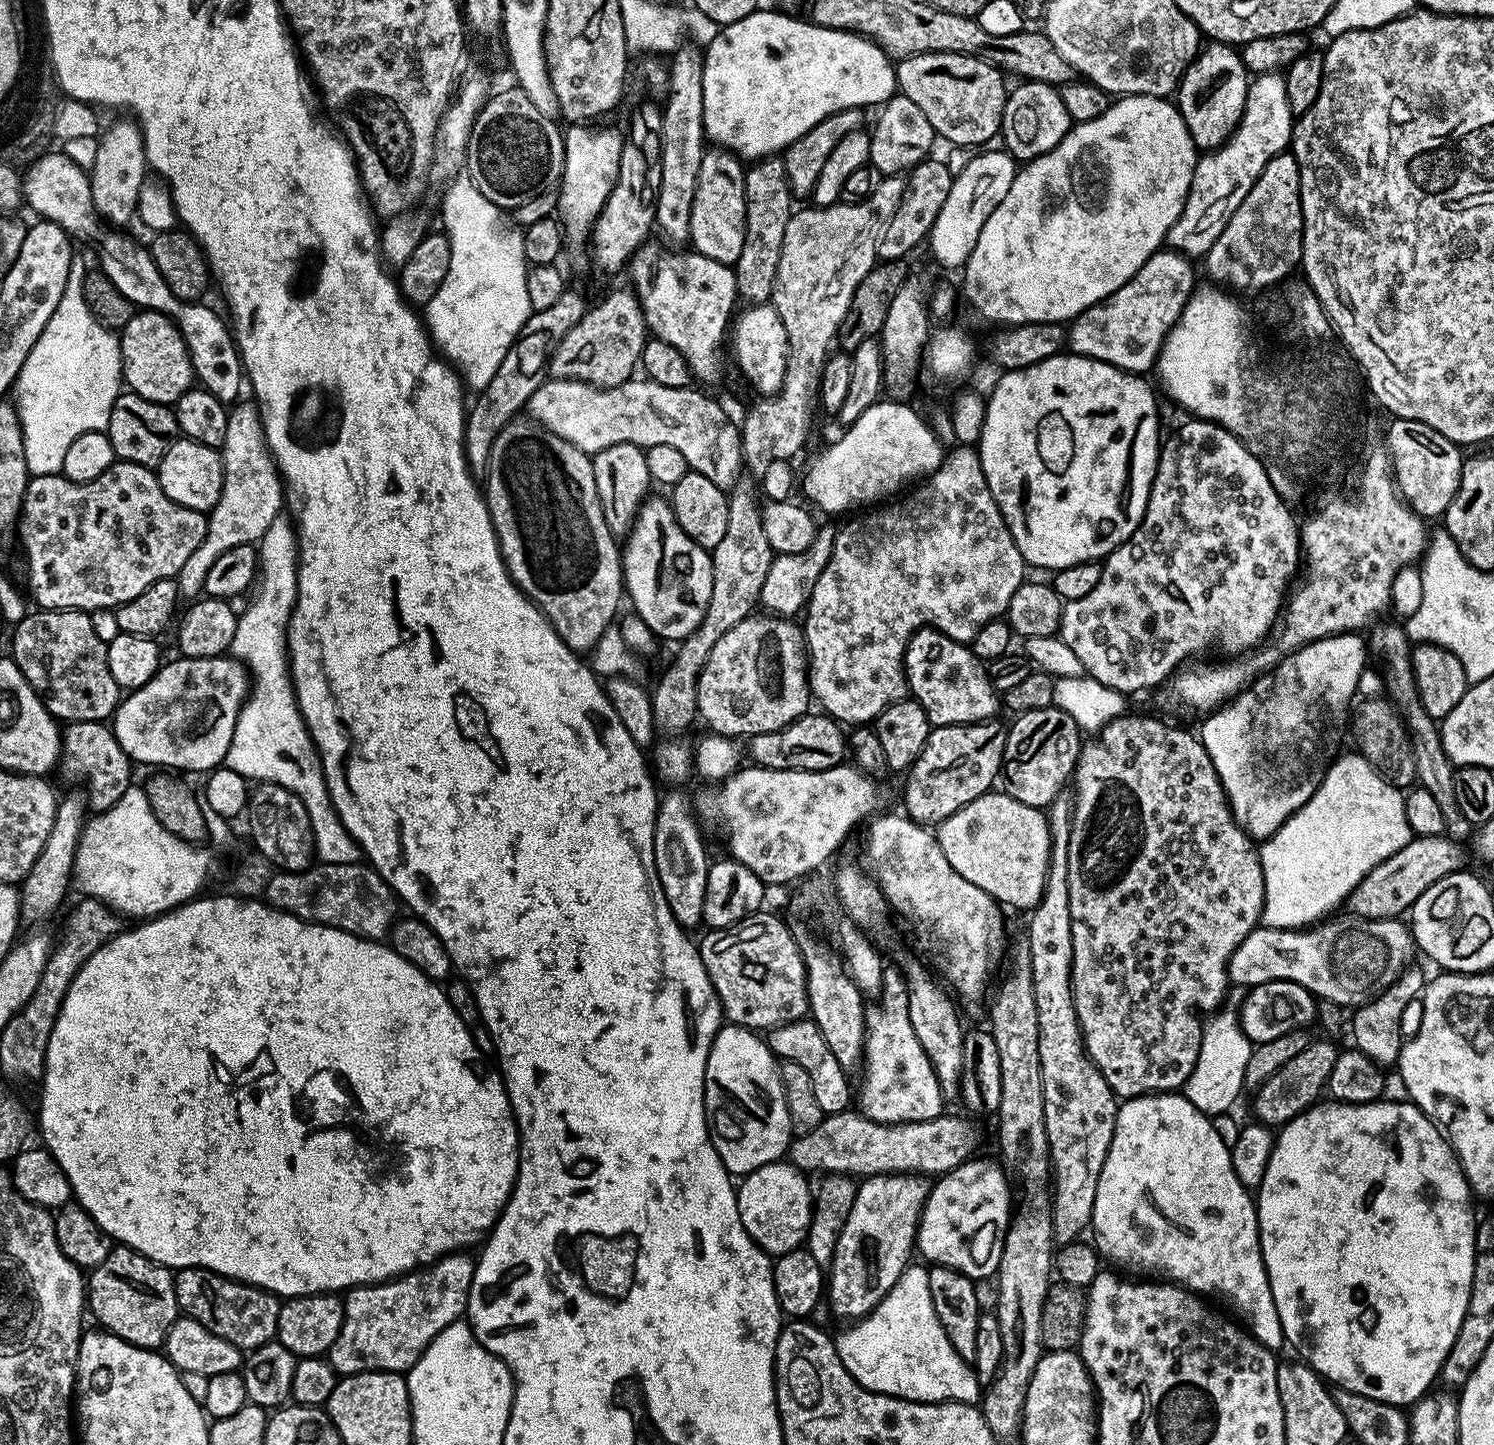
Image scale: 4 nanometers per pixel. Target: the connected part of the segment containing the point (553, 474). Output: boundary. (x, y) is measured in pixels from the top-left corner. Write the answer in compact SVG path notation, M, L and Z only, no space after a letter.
M517 418L511 420L494 440L487 476L488 512L512 583L519 586L573 652L584 654L584 651L595 649L604 631L613 627L616 611L620 608L620 596L622 600L626 589L622 548L610 526L606 526L589 453L558 438L558 434L531 418Z

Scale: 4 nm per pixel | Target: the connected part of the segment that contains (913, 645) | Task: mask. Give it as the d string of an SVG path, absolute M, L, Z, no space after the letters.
M919 628L908 640L908 648L904 652L904 677L908 680L911 699L922 706L929 725L941 728L955 724L983 724L997 715L998 693L992 686L987 667L974 655L969 645L951 640L937 628Z

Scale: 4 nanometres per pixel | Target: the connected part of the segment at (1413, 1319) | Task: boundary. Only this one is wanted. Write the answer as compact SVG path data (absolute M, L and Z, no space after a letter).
M1389 1098L1371 1100L1369 1104L1342 1104L1339 1102L1327 1102L1328 1104L1324 1104L1325 1102L1317 1102L1304 1112L1299 1112L1289 1124L1283 1125L1283 1127L1275 1133L1276 1145L1270 1154L1270 1162L1266 1166L1266 1178L1262 1178L1262 1186L1258 1190L1260 1249L1262 1250L1262 1258L1264 1259L1266 1274L1270 1282L1270 1290L1274 1294L1274 1306L1278 1310L1278 1318L1282 1322L1285 1341L1287 1341L1289 1345L1293 1344L1293 1346L1296 1347L1296 1352L1300 1355L1297 1357L1299 1357L1303 1363L1311 1366L1329 1385L1350 1390L1354 1396L1374 1398L1375 1400L1381 1400L1387 1404L1397 1406L1411 1406L1435 1385L1432 1383L1437 1383L1440 1368L1446 1362L1446 1358L1450 1354L1450 1346L1454 1346L1454 1338L1462 1326L1462 1318L1466 1318L1466 1314L1468 1313L1470 1290L1472 1289L1472 1275L1474 1274L1474 1262L1476 1261L1478 1216L1472 1213L1472 1200L1474 1201L1472 1187L1468 1185L1468 1180L1464 1176L1462 1166L1456 1157L1456 1151L1448 1145L1448 1140L1445 1138L1443 1132L1440 1131L1438 1125L1430 1119L1423 1110L1417 1108L1415 1104L1405 1102L1403 1099L1401 1099L1402 1101L1388 1099Z

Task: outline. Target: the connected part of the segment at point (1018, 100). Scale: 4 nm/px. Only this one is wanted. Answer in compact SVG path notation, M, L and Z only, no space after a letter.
M1024 80L1004 98L999 139L1004 139L1003 147L1017 162L1027 162L1054 150L1062 138L1072 128L1074 121L1062 103L1059 87L1043 84L1037 80Z

